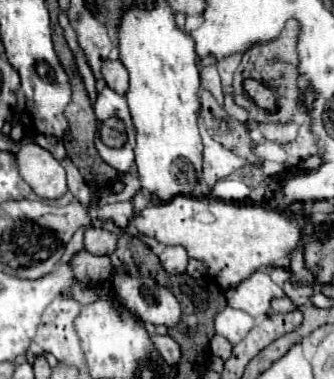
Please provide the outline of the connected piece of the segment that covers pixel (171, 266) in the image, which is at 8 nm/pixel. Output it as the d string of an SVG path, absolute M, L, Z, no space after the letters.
M179 245L175 247L165 247L159 255L159 261L163 265L163 269L167 273L185 273L185 267L187 267L187 251Z

